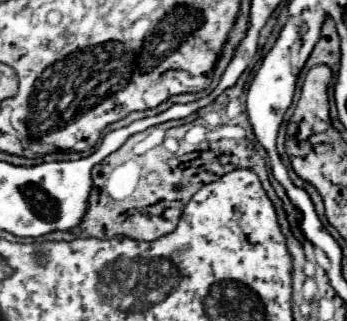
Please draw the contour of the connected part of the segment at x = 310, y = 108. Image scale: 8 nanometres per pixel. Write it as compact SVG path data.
M327 65L311 67L305 77L305 83L301 87L301 99L291 117L291 121L299 125L297 135L301 139L309 139L311 135L323 133L331 127L329 99L327 99L329 79L331 69Z

